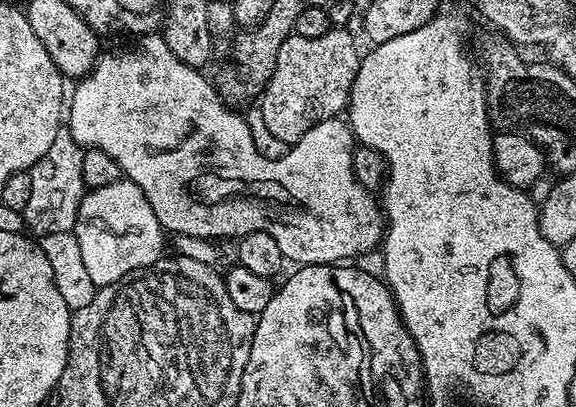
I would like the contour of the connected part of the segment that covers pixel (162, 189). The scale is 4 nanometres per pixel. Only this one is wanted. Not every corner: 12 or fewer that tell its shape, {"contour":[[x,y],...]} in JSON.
{"contour":[[161,34],[99,54],[68,126],[174,235],[294,265],[381,244],[349,122],[277,157]]}

